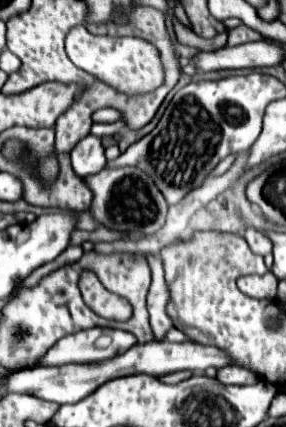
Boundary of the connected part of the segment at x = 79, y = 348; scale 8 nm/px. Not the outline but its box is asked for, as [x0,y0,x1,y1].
[38,328,136,366]

